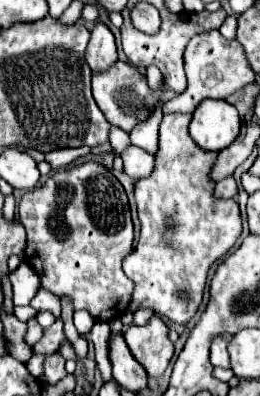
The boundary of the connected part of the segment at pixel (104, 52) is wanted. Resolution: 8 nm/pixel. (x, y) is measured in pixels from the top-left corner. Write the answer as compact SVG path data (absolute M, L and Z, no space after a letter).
M97 23L91 29L91 39L85 51L87 65L91 67L91 73L101 73L107 71L119 57L117 57L117 47L115 47L115 37L109 31L107 25Z

